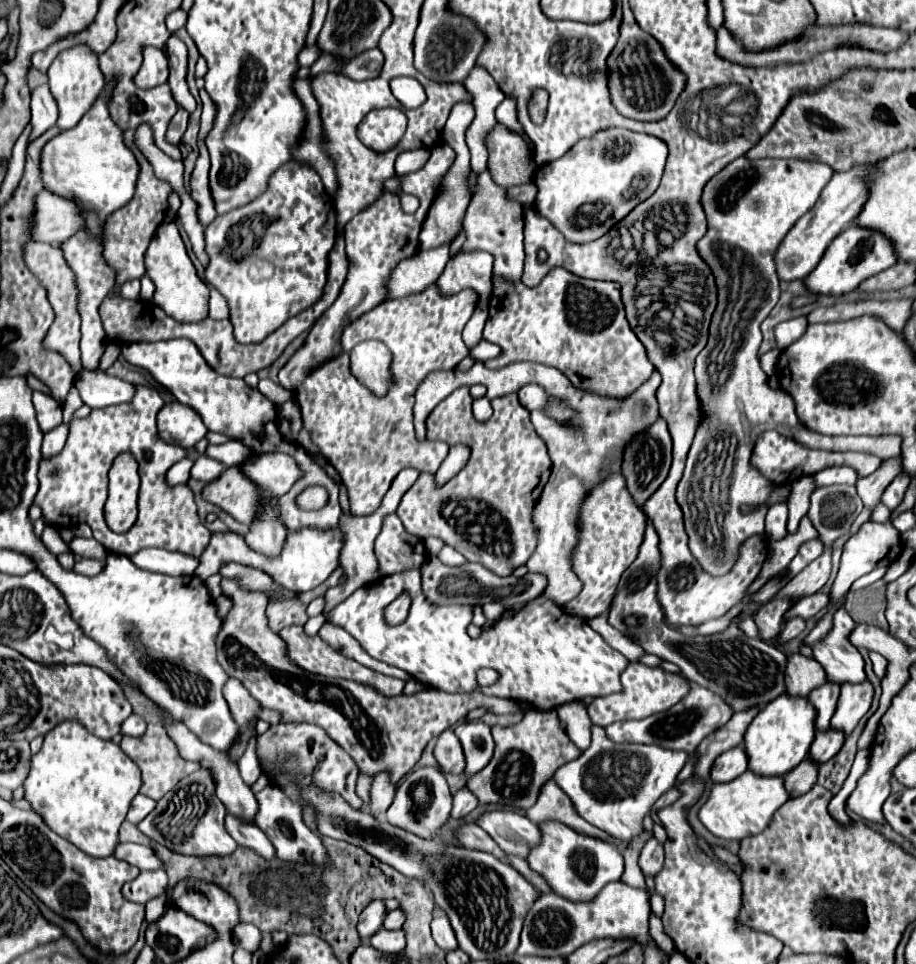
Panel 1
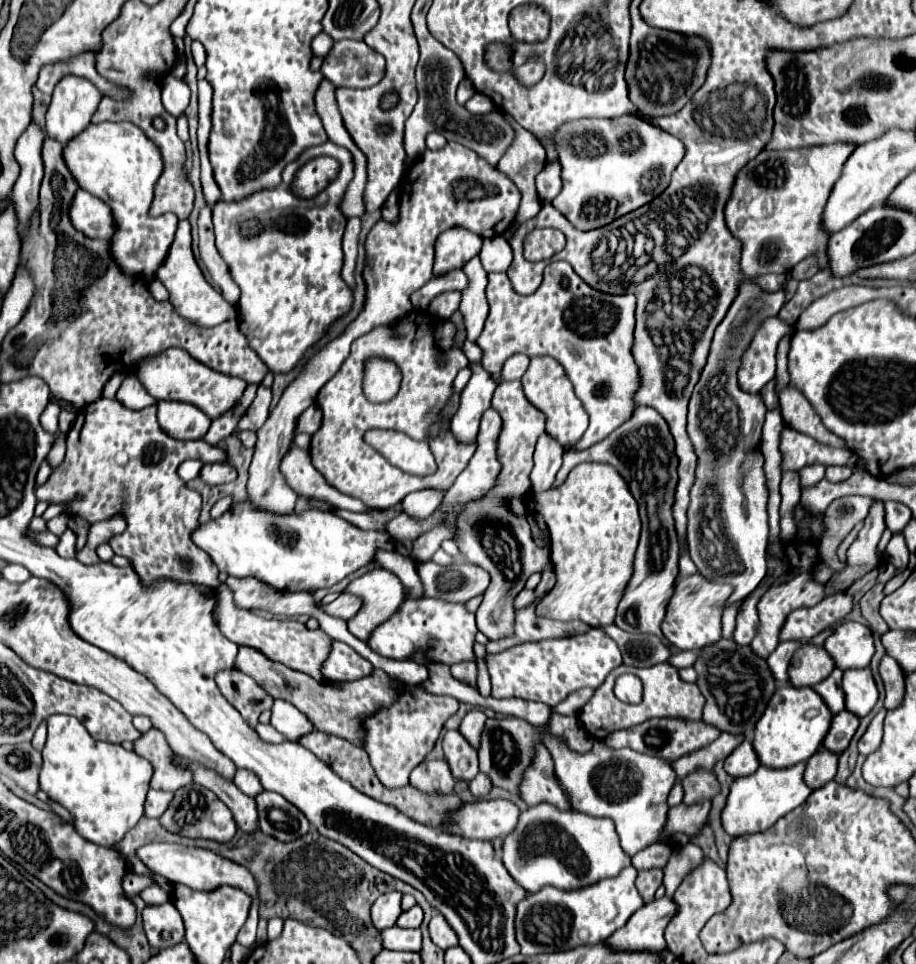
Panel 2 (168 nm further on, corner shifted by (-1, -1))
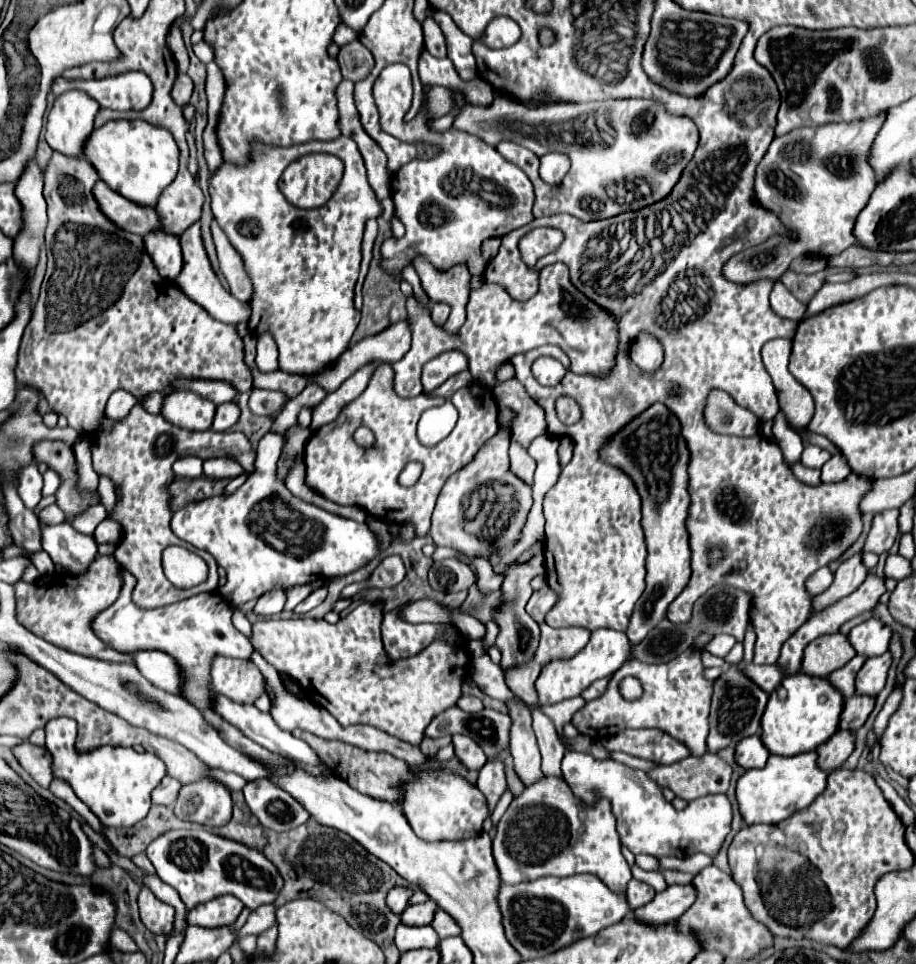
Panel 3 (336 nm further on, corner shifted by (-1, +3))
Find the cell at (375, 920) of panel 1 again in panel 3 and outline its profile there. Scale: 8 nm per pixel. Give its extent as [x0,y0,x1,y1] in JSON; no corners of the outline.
[387,887,413,915]

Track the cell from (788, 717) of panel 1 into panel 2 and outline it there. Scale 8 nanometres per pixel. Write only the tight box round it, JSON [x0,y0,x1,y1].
[753,687,833,767]

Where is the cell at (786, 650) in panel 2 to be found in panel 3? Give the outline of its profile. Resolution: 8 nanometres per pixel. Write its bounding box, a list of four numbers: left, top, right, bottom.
[741,663,785,693]

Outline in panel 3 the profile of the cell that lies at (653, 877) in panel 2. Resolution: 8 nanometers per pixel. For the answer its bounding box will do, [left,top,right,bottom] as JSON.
[627,879,655,909]

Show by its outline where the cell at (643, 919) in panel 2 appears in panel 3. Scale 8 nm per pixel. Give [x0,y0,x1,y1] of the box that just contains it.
[633,885,695,925]

